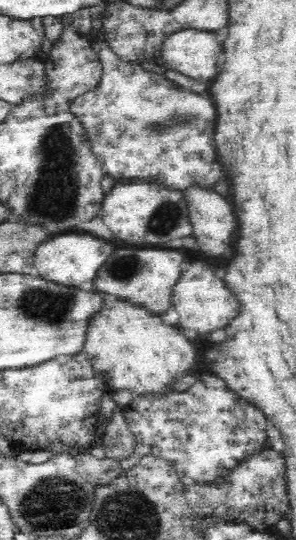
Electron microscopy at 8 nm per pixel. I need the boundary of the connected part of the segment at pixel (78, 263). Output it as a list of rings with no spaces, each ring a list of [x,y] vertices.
[[[57,234],[53,238],[47,238],[39,244],[34,254],[34,272],[45,280],[52,280],[59,284],[81,286],[83,282],[94,281],[99,269],[111,256],[113,244],[99,240],[89,234]]]

